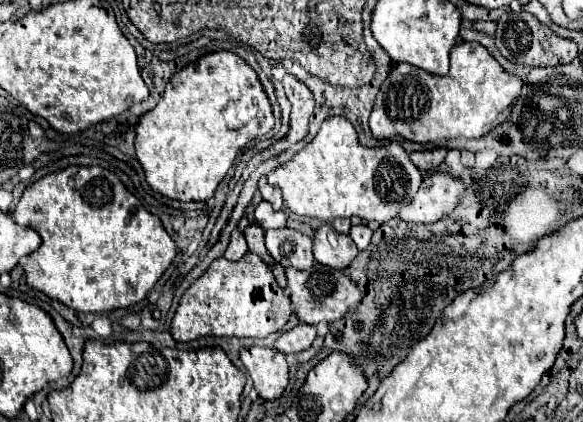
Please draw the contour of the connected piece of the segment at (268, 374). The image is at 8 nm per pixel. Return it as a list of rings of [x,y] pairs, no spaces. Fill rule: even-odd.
[[[249,347],[241,351],[241,361],[253,379],[261,399],[277,399],[289,383],[289,365],[285,355],[269,347]]]

